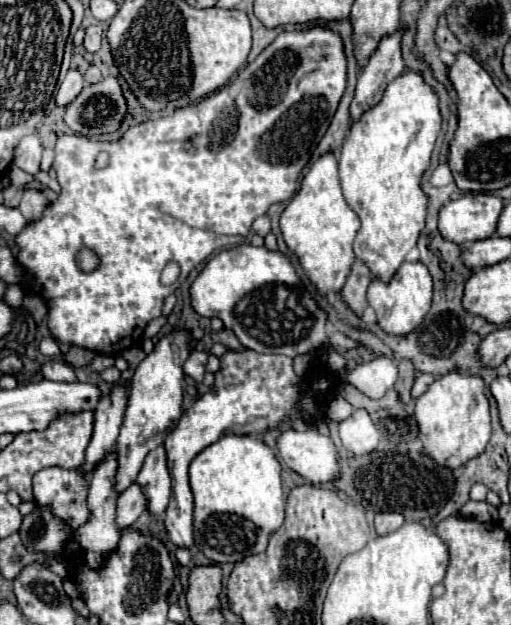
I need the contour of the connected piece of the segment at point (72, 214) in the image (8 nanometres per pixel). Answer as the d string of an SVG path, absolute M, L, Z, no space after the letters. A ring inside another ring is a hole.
M308 27L308 29L296 29L296 31L284 31L280 33L242 73L238 73L238 77L234 81L230 81L226 87L214 91L212 95L202 97L196 103L190 103L182 109L176 109L176 113L168 115L168 117L160 117L160 119L152 119L152 121L144 121L132 129L126 131L126 135L116 141L116 143L98 143L98 141L90 141L90 139L82 139L82 135L62 135L54 147L54 169L58 173L58 183L62 187L58 201L48 205L44 211L44 217L40 221L36 221L34 225L26 225L18 237L16 243L22 247L18 253L18 263L28 271L28 277L32 277L32 289L34 293L38 293L38 285L40 285L40 295L46 299L48 303L48 315L50 315L50 331L56 339L60 339L62 343L68 345L78 345L78 347L86 347L86 349L94 349L98 353L104 355L118 355L114 351L122 351L128 349L132 345L138 345L144 327L148 325L148 321L156 319L162 315L162 305L164 299L176 291L176 287L186 279L186 257L200 257L200 259L208 259L214 251L222 249L222 247L232 247L236 245L240 239L246 237L250 233L252 221L260 215L264 215L268 211L268 207L272 203L280 203L286 201L294 195L296 191L296 179L300 175L300 171L304 169L304 165L308 163L312 149L318 145L318 141L322 139L322 135L326 133L336 107L344 95L346 89L346 55L344 55L344 43L342 37L332 31L330 27ZM100 151L106 151L110 155L110 163L104 169L94 169L94 159ZM82 247L90 247L98 253L102 265L94 271L94 273L82 273L76 263L74 263L74 253L80 251ZM168 263L178 263L180 265L180 277L174 285L166 287L160 283L160 273Z

